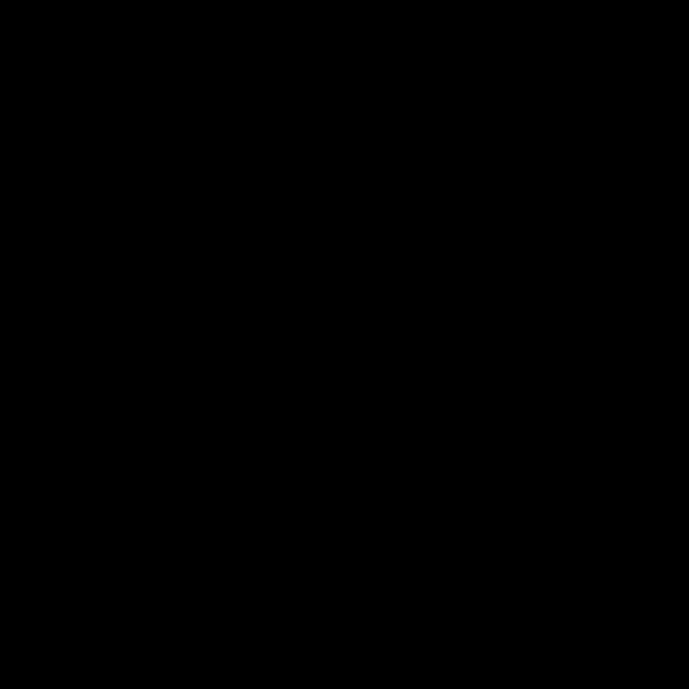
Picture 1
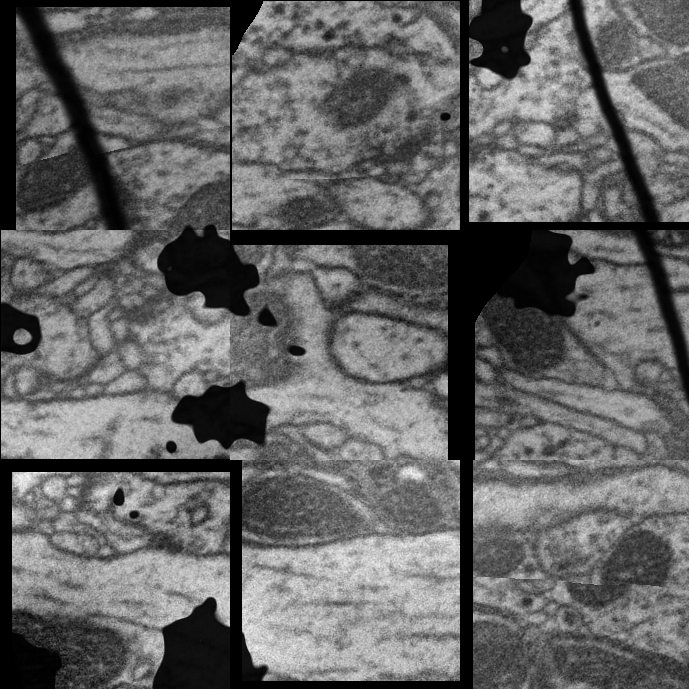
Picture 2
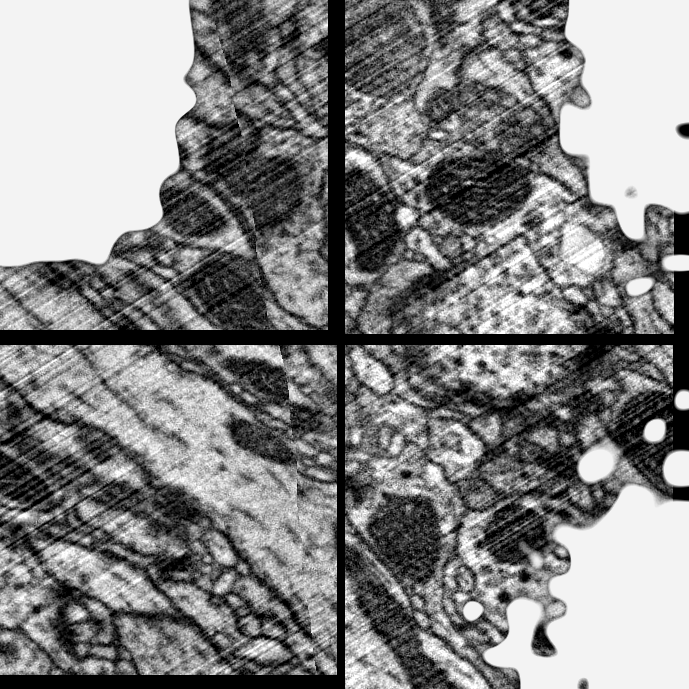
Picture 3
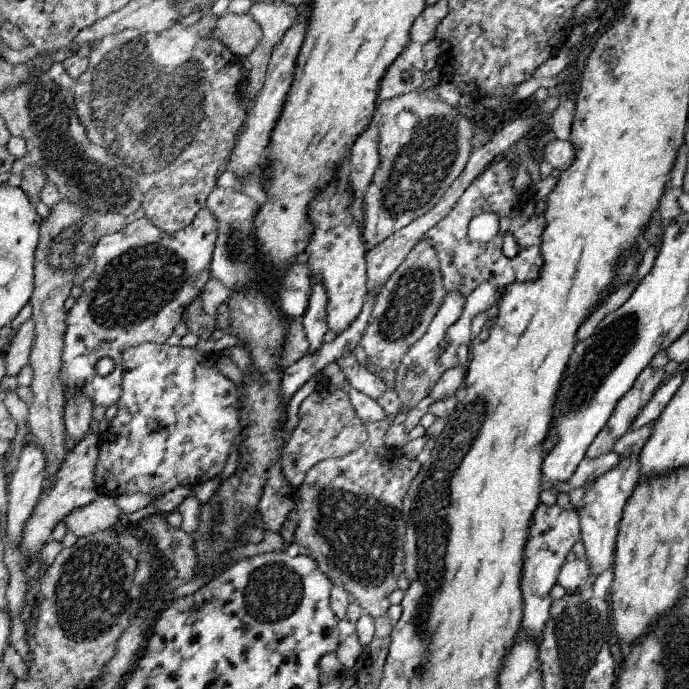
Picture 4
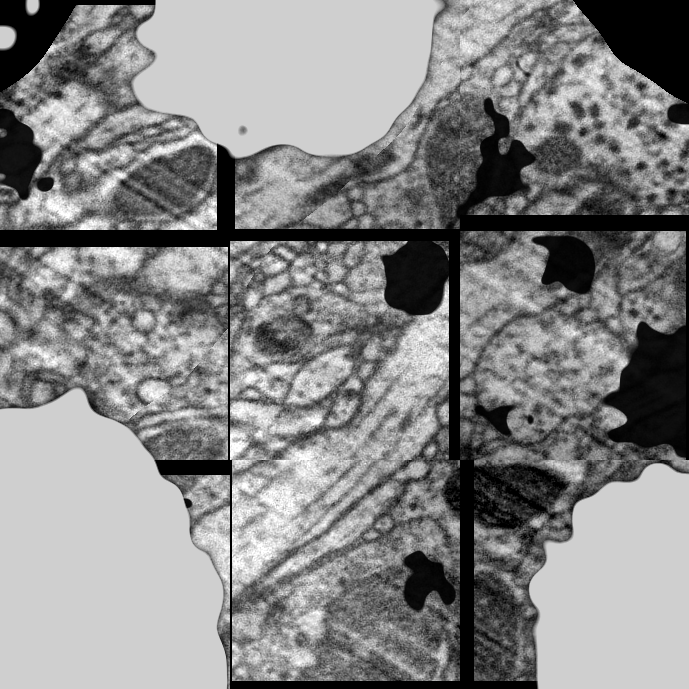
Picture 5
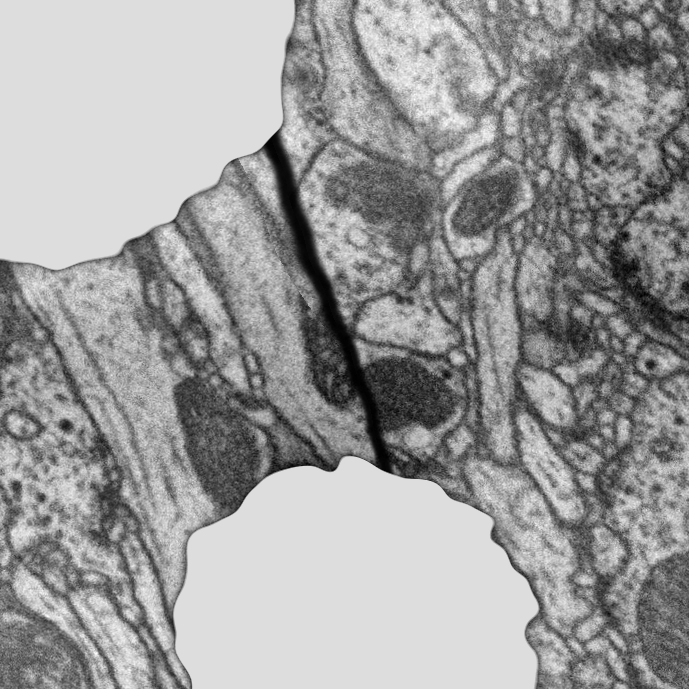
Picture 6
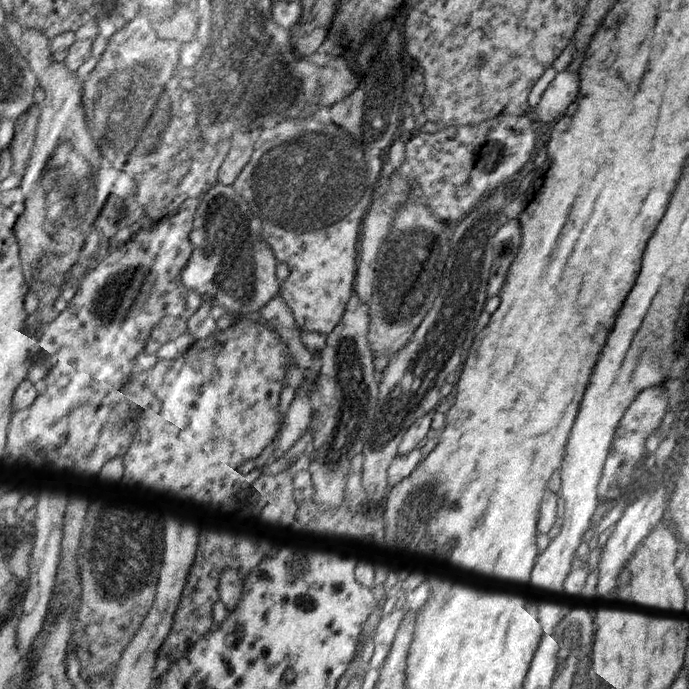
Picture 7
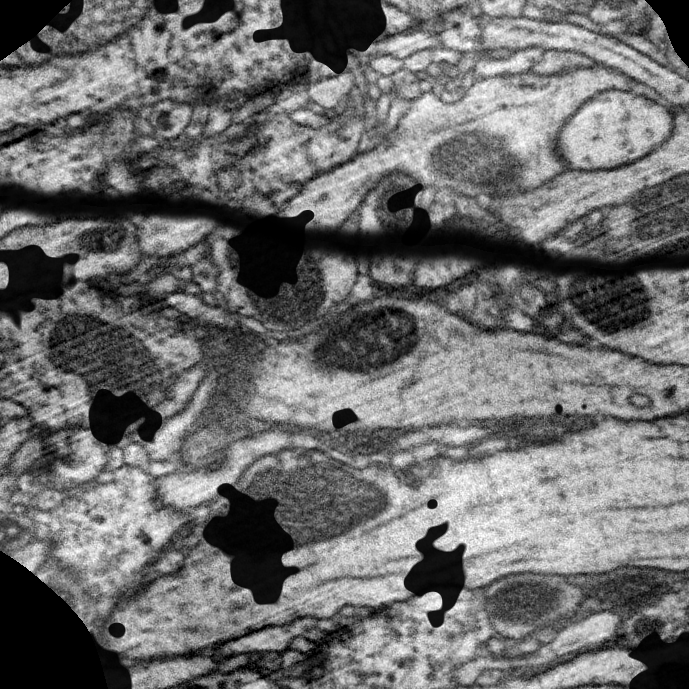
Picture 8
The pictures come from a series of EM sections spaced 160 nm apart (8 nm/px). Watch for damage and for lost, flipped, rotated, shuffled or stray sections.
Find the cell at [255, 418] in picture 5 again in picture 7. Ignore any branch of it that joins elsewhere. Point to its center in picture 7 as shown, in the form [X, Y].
[297, 423]

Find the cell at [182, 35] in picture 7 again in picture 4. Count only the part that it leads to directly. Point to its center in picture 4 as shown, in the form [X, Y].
[241, 34]

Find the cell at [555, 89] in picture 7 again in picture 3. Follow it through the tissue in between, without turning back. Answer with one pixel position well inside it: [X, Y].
[271, 374]

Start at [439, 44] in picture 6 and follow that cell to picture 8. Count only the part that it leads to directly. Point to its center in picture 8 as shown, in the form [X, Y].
[614, 130]

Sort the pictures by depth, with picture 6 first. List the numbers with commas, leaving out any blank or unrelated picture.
6, 8, 2, 7, 3, 4, 5

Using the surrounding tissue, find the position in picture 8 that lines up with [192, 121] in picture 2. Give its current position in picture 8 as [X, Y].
[410, 309]

